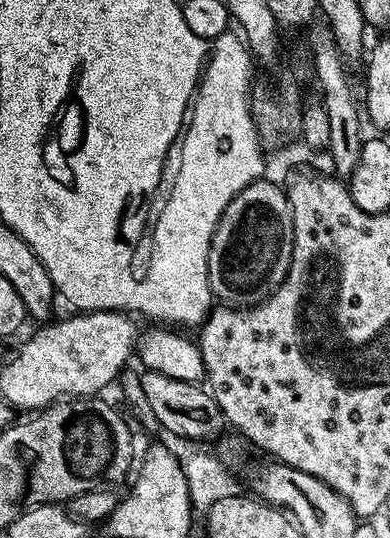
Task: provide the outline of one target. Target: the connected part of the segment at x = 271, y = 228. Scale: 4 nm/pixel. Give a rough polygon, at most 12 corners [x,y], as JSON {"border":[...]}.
{"border":[[280,183],[239,190],[215,226],[209,290],[256,308],[285,281],[293,219]]}

